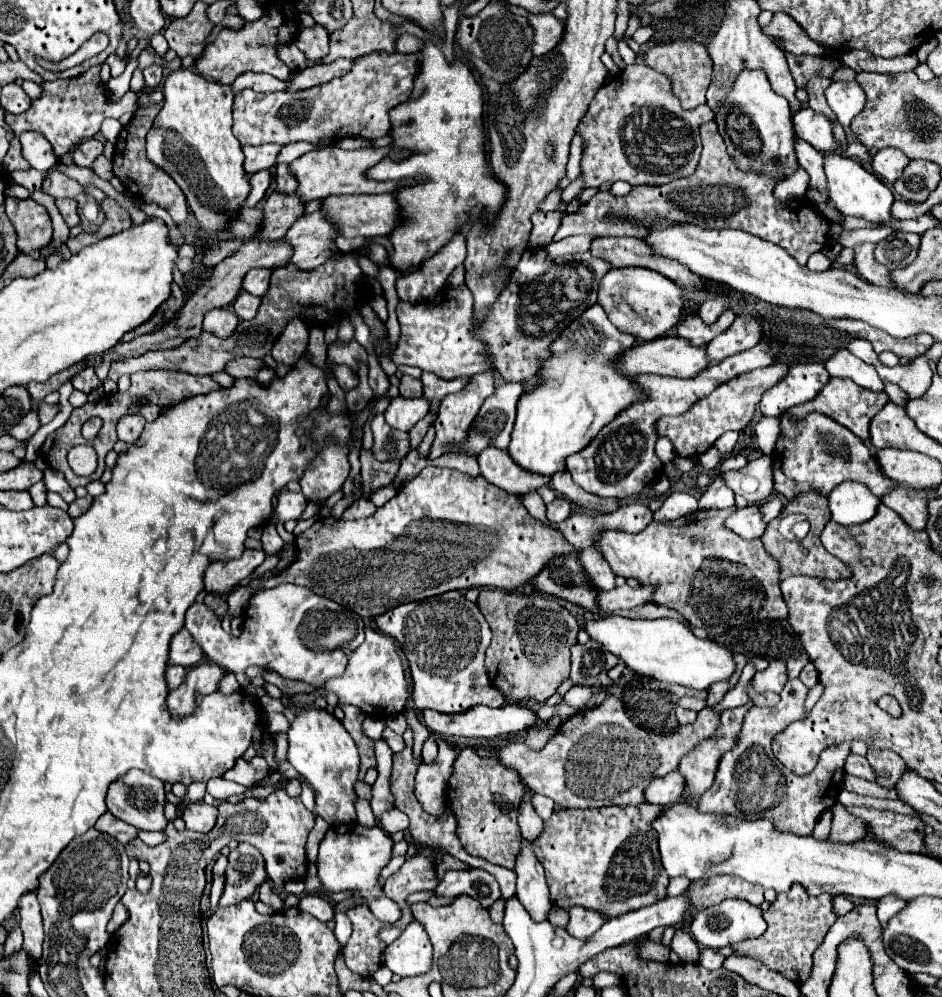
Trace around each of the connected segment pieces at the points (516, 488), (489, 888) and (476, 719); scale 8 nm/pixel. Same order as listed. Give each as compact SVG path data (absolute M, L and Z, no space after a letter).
M487 448L485 452L481 452L477 462L481 476L505 492L527 494L549 482L547 476L527 476L527 472L521 472L521 468L517 468L517 464L509 460L509 454L505 450Z
M469 868L469 870L447 870L443 882L435 888L437 898L455 898L459 894L469 894L485 908L489 908L497 898L501 898L499 884L497 880L479 868Z
M507 704L501 708L489 708L489 706L473 706L467 712L459 712L459 714L441 714L435 710L425 710L423 712L423 720L427 724L427 728L433 734L441 734L441 736L463 736L463 738L495 738L501 734L509 734L509 732L521 732L527 730L531 726L537 724L537 714L531 712L529 708L525 708L523 704Z

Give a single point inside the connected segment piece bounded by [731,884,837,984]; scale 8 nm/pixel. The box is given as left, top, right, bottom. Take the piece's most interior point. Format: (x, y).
(797, 923)

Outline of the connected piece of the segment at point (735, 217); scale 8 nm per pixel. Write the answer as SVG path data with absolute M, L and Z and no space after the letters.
M711 120L701 126L701 142L703 152L697 164L695 174L689 178L679 178L663 186L635 186L627 196L611 196L609 192L597 192L587 204L583 204L577 212L565 214L561 218L561 226L555 232L553 240L563 240L575 234L587 236L645 236L645 228L637 226L635 220L609 222L605 220L605 212L625 212L625 216L669 216L669 220L689 220L701 228L737 228L751 232L767 242L773 242L787 250L801 266L807 264L809 256L819 252L827 244L827 228L829 222L823 222L817 216L815 206L805 200L789 200L779 202L773 198L773 188L777 180L769 176L757 176L751 172L741 172L735 168L731 158L727 156L725 142L717 132L717 124Z

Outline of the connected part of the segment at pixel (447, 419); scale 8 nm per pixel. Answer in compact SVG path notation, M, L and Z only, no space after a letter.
M487 368L485 372L481 374L473 374L467 382L467 386L461 390L461 392L455 392L455 394L449 394L441 400L439 404L439 414L437 414L437 422L435 422L435 440L431 444L431 452L429 452L429 458L435 460L439 458L441 454L445 454L445 448L447 444L451 442L461 442L465 440L465 432L469 430L469 424L473 422L473 418L477 416L481 404L485 402L487 396L491 396L495 392L495 370L493 368Z

